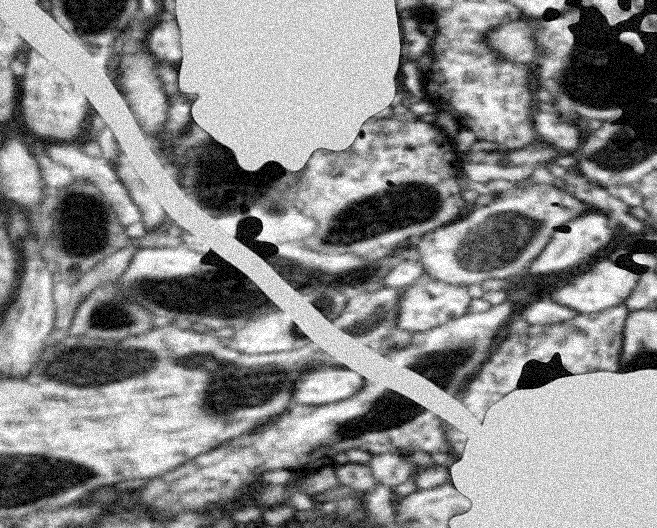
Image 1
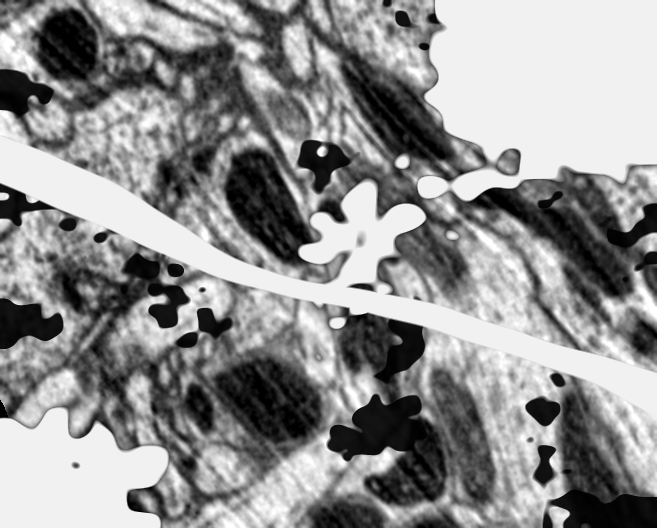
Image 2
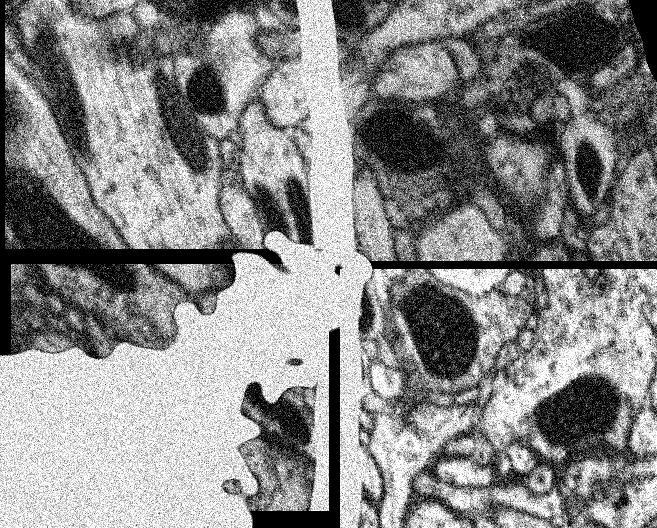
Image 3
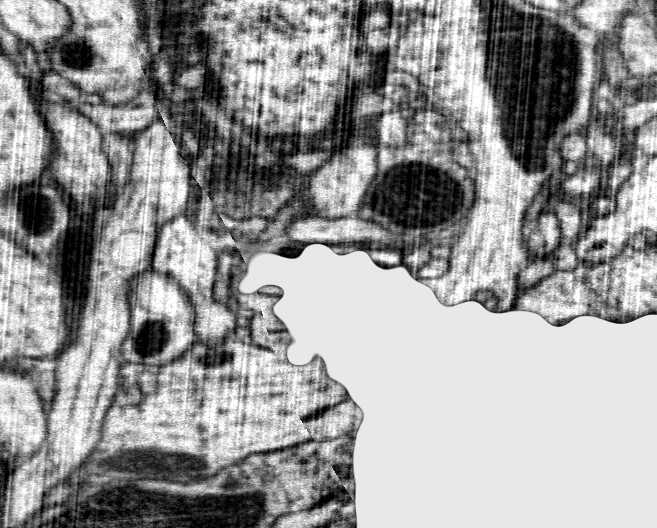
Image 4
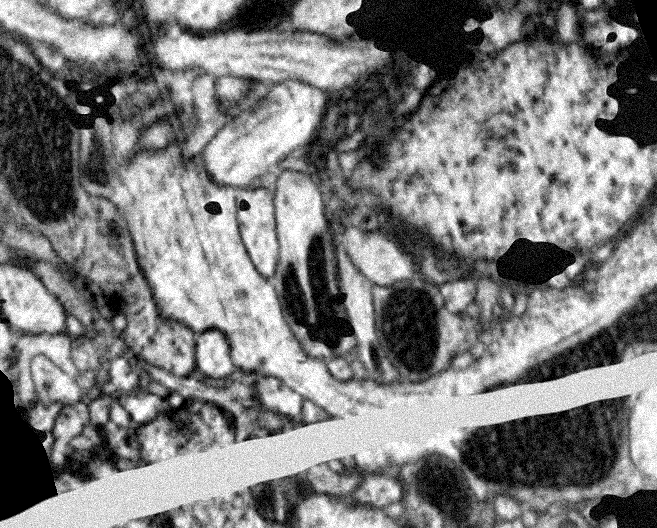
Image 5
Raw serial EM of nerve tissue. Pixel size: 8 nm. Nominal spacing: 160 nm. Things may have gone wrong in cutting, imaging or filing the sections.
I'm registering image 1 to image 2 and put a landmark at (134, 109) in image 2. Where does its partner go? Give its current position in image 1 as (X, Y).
(531, 114)

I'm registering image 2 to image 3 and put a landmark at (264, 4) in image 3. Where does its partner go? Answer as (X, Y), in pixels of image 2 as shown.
(375, 527)

